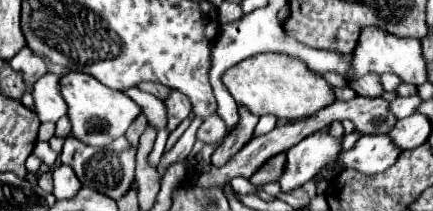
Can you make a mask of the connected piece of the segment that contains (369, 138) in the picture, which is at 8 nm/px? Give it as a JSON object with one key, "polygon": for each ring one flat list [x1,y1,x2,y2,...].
{"polygon":[[362,135,352,149,340,151,334,163,326,165,328,169,336,169,334,175,328,177,332,181,344,169,356,169,364,175,376,175,386,171,396,163,400,149,394,147,390,137,386,135]]}

